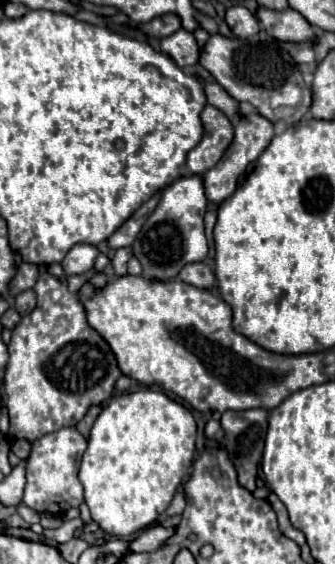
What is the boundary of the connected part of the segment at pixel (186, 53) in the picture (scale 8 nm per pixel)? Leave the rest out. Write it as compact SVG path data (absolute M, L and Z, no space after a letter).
M177 30L167 38L159 40L159 48L163 54L167 54L169 58L175 60L175 64L179 68L191 68L197 64L197 52L199 52L199 44L193 38L191 32L187 30Z

